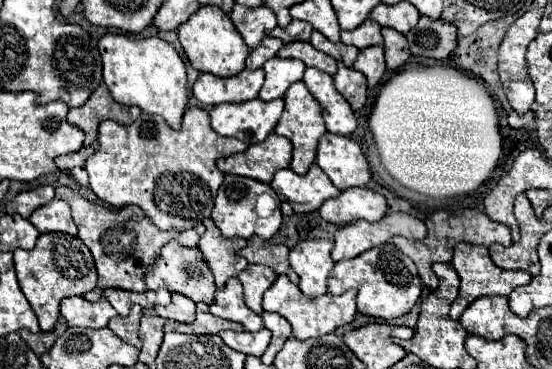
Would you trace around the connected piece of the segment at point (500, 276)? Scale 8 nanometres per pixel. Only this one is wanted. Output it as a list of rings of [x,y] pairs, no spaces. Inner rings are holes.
[[[466,242],[456,244],[454,258],[452,258],[452,266],[456,268],[456,272],[460,276],[460,282],[462,282],[460,284],[460,294],[454,300],[452,308],[450,308],[452,320],[458,320],[460,314],[468,308],[468,304],[472,304],[476,298],[486,296],[486,294],[508,296],[514,288],[524,286],[524,284],[528,284],[532,280],[532,276],[528,272],[524,272],[524,270],[502,270],[502,268],[498,268],[490,260],[490,254],[488,254],[488,248],[486,246],[474,246],[474,244],[466,244]]]

